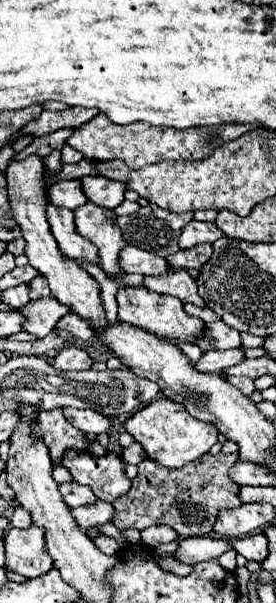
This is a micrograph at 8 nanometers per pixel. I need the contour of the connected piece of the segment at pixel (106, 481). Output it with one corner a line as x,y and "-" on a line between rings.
71,449
71,453
63,453
61,463
69,469
75,483
89,485
107,503
113,503
131,487
131,481
125,477
125,461
113,451
95,457
89,451
79,453

